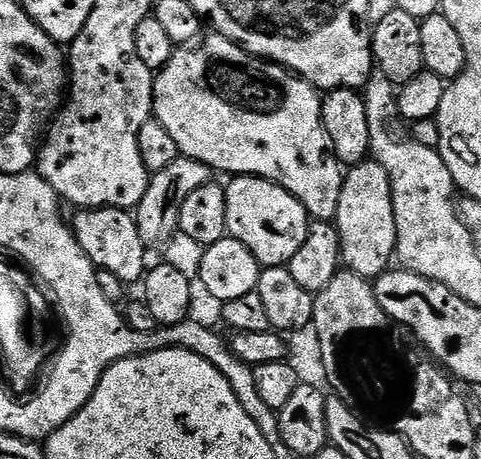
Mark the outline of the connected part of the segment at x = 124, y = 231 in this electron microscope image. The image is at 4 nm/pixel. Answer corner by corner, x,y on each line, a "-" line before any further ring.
89,208
74,214
75,221
70,221
69,227
75,233
81,250
85,250
96,269
100,273
108,272
109,275
116,276
123,284
138,285
149,268
149,250
141,242
134,215
122,208

